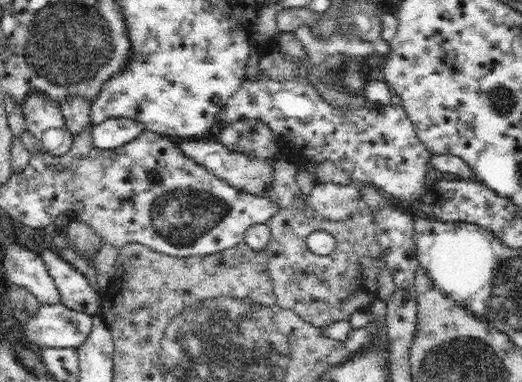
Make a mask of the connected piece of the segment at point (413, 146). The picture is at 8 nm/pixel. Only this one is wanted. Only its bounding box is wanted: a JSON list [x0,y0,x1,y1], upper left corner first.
[215,71,433,205]

